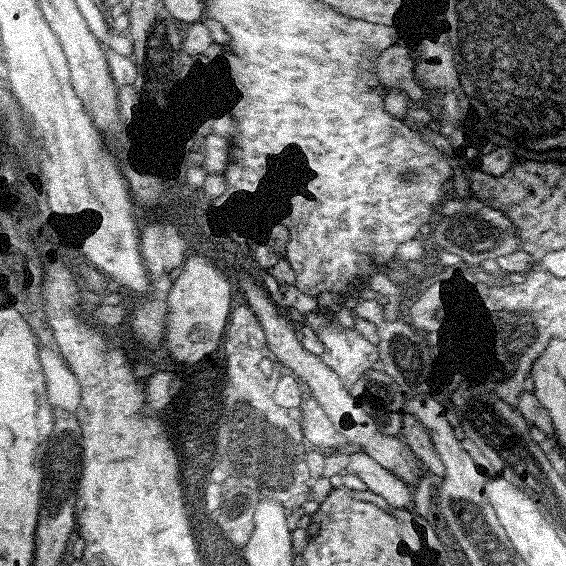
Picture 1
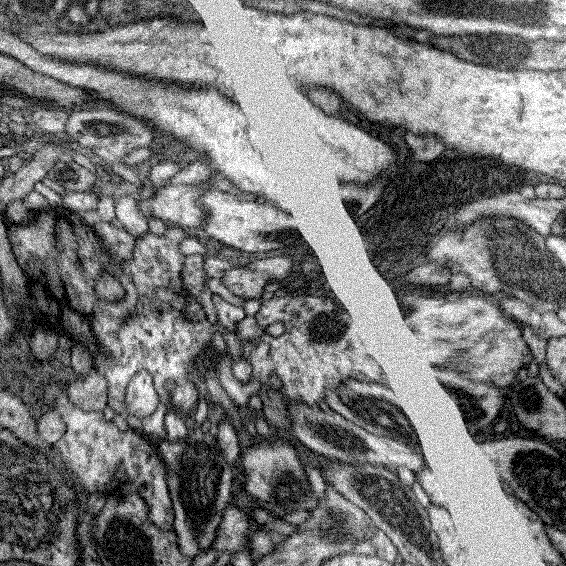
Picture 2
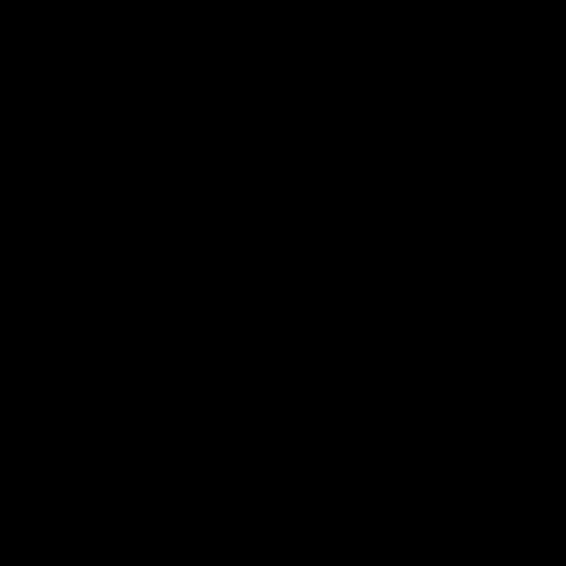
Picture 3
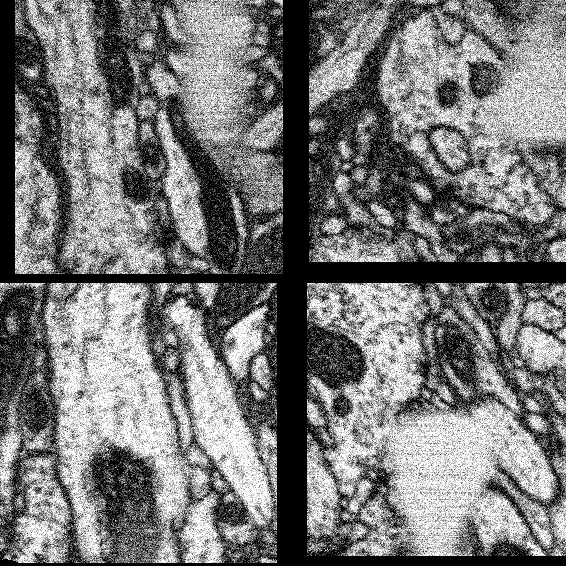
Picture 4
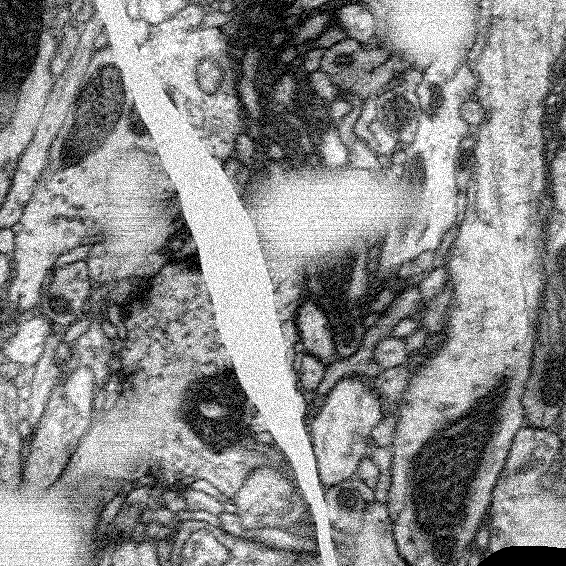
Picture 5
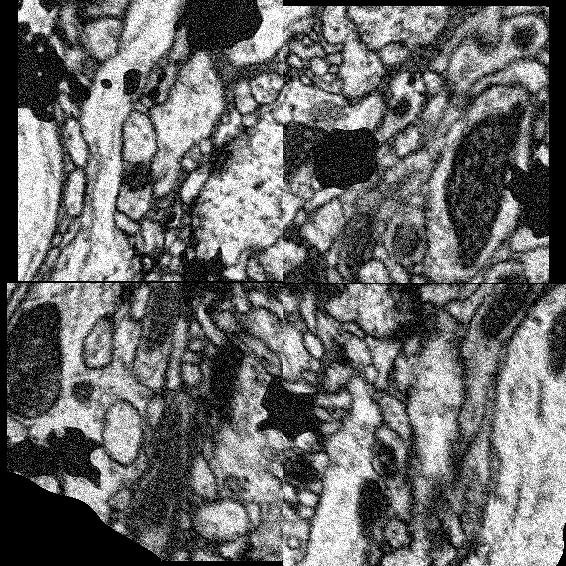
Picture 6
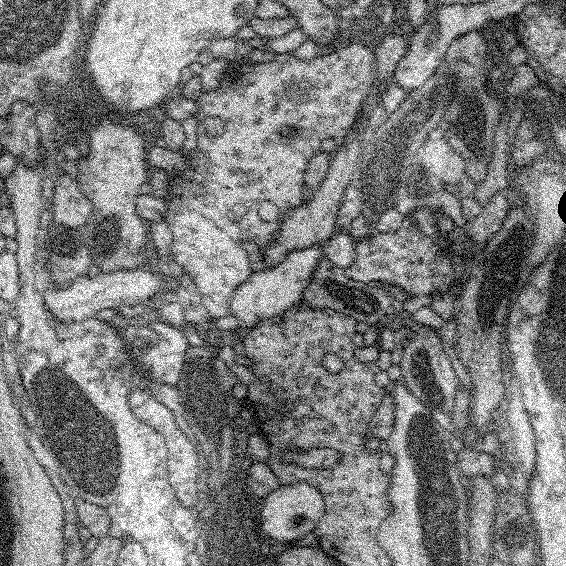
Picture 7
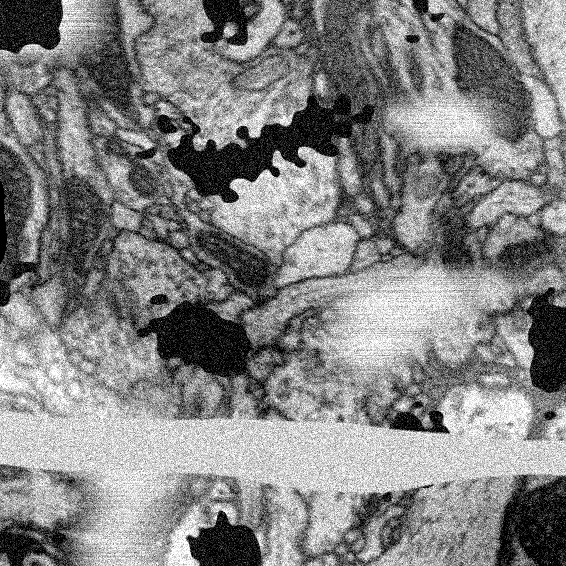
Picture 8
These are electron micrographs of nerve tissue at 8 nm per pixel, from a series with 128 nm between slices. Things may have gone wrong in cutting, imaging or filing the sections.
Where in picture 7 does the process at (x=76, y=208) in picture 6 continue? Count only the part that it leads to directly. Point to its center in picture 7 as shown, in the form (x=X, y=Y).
(x=4, y=284)

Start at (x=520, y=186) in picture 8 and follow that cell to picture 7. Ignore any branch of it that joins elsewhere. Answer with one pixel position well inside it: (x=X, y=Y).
(x=121, y=288)

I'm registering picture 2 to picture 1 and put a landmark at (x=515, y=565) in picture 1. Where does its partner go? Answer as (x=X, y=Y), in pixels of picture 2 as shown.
(x=556, y=517)

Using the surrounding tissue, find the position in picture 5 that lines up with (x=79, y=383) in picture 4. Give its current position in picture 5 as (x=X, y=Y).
(x=511, y=371)

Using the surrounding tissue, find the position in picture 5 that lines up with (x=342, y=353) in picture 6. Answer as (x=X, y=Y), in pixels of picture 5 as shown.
(x=395, y=255)

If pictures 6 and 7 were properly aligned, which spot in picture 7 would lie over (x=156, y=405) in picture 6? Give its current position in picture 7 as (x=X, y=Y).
(x=215, y=446)

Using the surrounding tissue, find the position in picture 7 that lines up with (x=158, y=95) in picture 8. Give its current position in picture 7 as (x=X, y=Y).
(x=392, y=460)

